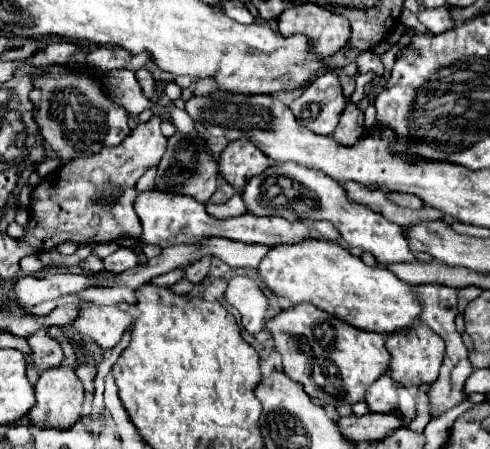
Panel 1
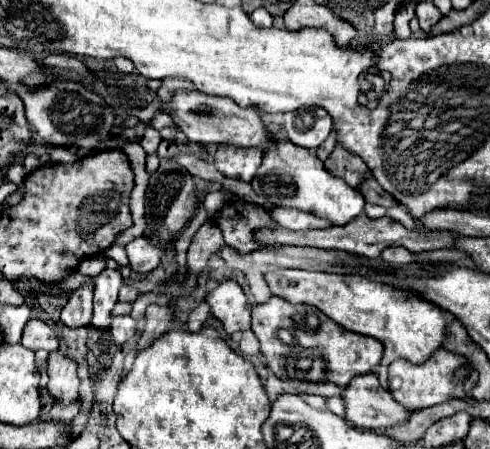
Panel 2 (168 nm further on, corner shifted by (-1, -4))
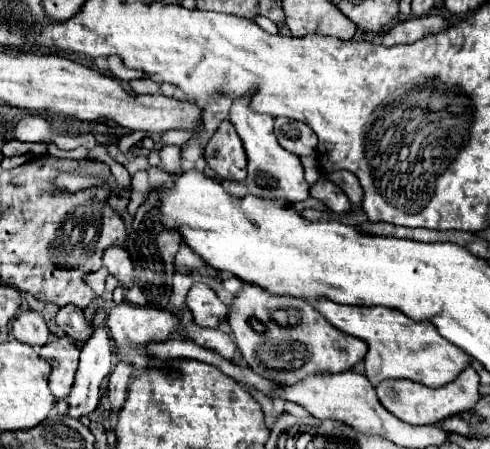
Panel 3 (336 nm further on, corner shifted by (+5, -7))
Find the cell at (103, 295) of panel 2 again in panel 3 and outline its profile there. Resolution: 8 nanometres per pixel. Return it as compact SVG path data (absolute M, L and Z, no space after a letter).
M98 311L98 313L96 313L96 319L94 319L94 335L82 345L82 351L80 351L80 365L78 365L78 371L76 371L76 379L74 379L74 385L72 385L70 395L66 397L66 403L68 403L66 415L68 415L68 417L80 419L80 417L84 417L84 415L90 415L90 413L98 407L100 385L102 385L102 381L110 375L112 361L114 361L112 341L108 339L108 333L106 333L104 329L106 329L106 313L104 313L104 311Z

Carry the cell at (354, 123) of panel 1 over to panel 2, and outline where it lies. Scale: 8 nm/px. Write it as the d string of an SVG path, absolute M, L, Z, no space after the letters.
M336 142L332 154L328 156L328 160L324 162L324 166L334 176L340 176L342 180L346 180L346 184L352 188L356 188L360 184L360 180L368 174L364 160L360 156L354 156L352 152L346 152L346 148L342 148L338 142Z

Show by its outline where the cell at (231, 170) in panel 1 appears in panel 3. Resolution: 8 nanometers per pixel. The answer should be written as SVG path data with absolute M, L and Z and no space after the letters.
M228 119L220 123L204 151L206 163L220 179L242 181L246 179L246 153L236 129Z

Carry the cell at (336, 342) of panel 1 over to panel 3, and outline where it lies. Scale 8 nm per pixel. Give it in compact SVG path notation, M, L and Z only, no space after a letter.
M246 287L234 295L228 309L228 325L246 365L274 383L296 383L310 373L342 373L362 361L368 345L332 327L308 301L276 297L258 287Z

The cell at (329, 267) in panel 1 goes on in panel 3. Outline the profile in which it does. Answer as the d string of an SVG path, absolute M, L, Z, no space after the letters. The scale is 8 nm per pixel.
M316 299L312 305L342 333L366 341L370 354L366 354L363 363L365 375L372 385L378 385L384 379L404 377L436 389L436 387L444 387L446 383L452 383L456 375L460 375L466 367L472 365L472 357L464 353L460 347L456 347L454 343L440 337L438 331L432 327L432 323L428 321L416 323L398 309L350 307L350 305L330 303L328 299Z

